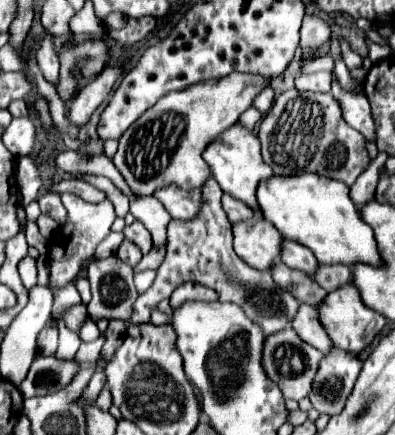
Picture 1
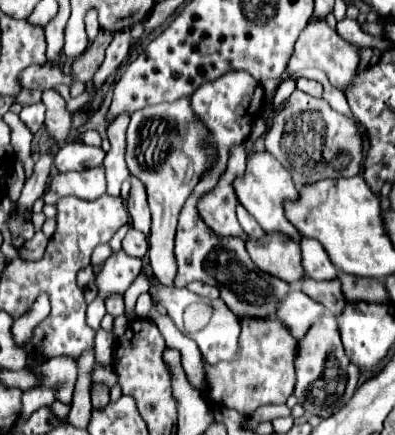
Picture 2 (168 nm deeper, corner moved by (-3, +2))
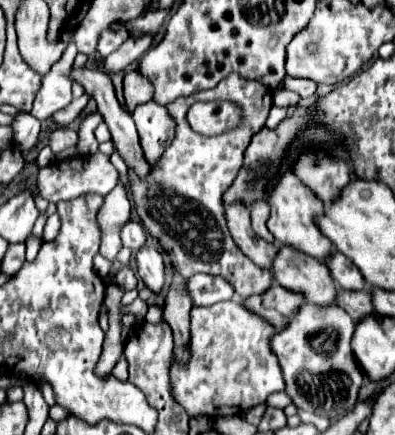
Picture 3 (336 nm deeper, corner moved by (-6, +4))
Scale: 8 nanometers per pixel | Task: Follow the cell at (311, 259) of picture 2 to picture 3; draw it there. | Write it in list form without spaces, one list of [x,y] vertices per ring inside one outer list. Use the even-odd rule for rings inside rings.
[[[340,252],[334,254],[334,260],[326,260],[326,266],[330,268],[330,274],[334,276],[338,288],[344,290],[364,290],[366,280],[362,278],[360,270]]]

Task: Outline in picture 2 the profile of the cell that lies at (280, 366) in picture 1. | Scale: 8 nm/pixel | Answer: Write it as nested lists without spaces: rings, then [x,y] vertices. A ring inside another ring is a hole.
[[[247,318],[243,320],[239,344],[239,360],[205,366],[211,400],[241,414],[251,414],[265,404],[285,404],[295,390],[295,358],[299,352],[299,340],[281,318],[265,318],[263,322],[251,322],[251,318]]]

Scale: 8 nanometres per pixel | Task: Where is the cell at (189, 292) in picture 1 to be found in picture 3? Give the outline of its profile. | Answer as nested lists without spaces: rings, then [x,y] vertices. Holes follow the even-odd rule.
[[[194,274],[186,280],[186,290],[194,302],[194,306],[212,306],[222,300],[236,298],[234,288],[226,278],[214,276],[214,274]]]

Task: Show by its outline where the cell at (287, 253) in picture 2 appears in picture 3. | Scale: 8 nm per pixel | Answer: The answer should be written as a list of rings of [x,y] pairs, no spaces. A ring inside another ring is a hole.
[[[282,246],[274,260],[272,274],[280,286],[302,294],[310,304],[332,306],[336,302],[338,290],[328,266],[304,252]]]

